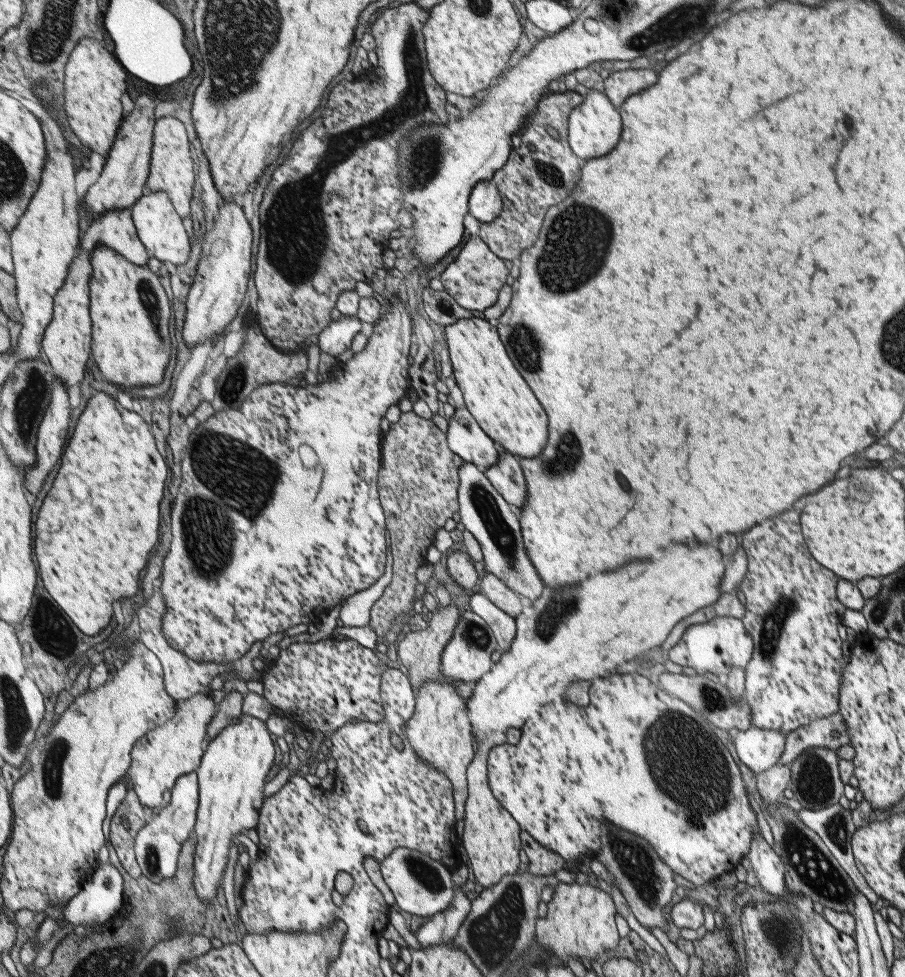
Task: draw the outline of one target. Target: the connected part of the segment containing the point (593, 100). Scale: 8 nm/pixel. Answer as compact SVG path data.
M591 89L591 92L584 98L582 104L574 108L569 115L570 148L582 162L600 158L615 150L623 128L619 109L612 104L612 100L606 93Z

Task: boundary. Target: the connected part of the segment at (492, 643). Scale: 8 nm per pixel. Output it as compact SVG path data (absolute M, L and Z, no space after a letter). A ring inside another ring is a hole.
M465 611L460 616L453 637L443 650L441 673L456 682L475 684L492 668L492 652L496 652L497 649L500 649L500 646L488 624L478 614Z

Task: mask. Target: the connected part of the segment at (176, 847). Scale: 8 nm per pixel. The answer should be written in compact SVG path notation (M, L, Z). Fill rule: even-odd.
M199 772L186 774L170 793L168 803L153 812L154 819L139 832L136 852L144 874L154 882L162 883L178 874L179 862L184 845L193 837L199 821L201 784Z

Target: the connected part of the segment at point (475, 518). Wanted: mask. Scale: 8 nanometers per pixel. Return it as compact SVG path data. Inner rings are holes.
M465 462L459 470L460 523L480 543L484 554L485 572L495 574L515 593L537 602L543 593L542 579L527 556L521 524L502 496L493 488L484 467Z

